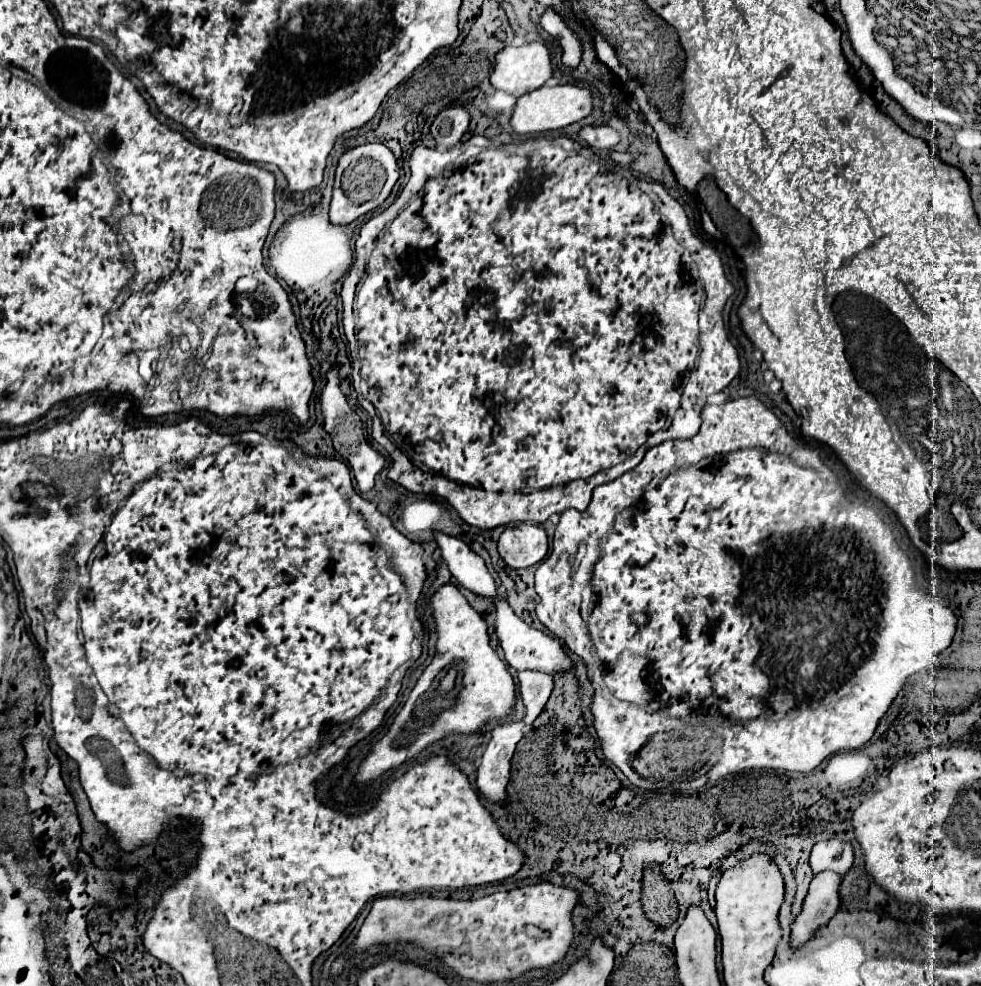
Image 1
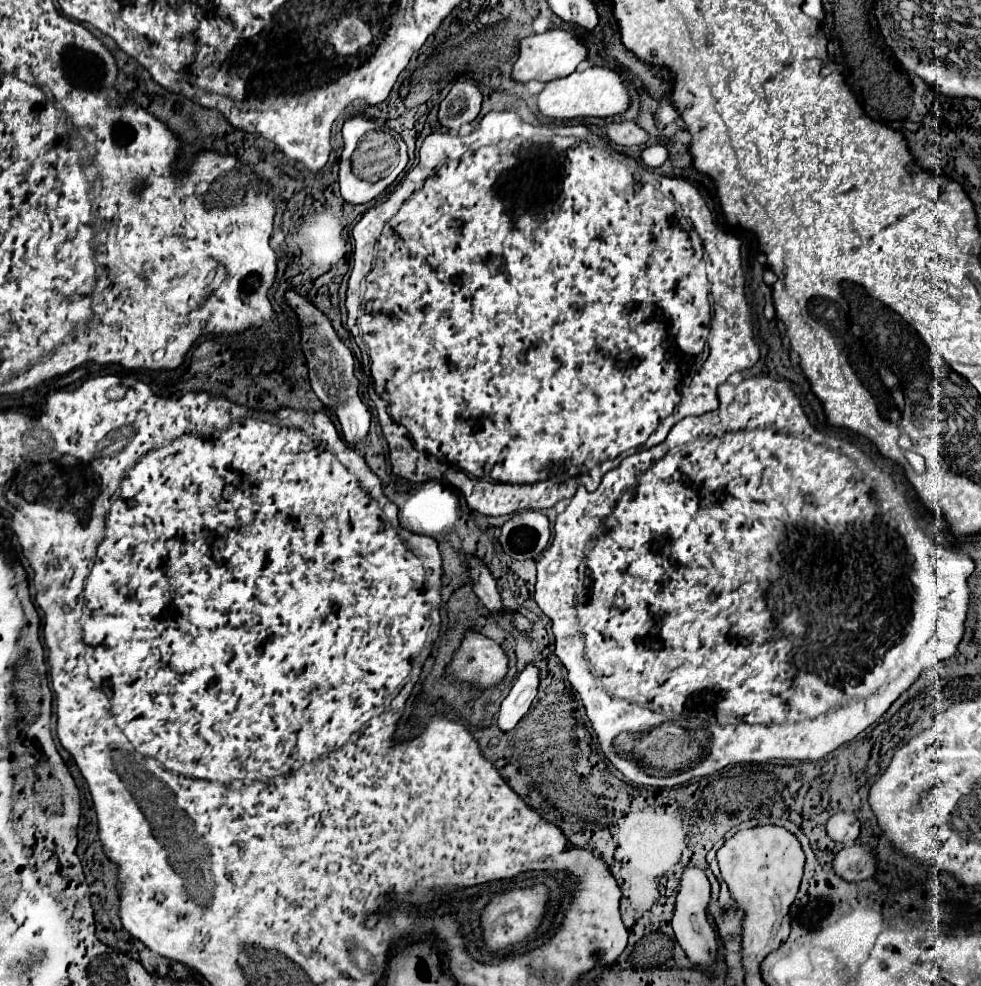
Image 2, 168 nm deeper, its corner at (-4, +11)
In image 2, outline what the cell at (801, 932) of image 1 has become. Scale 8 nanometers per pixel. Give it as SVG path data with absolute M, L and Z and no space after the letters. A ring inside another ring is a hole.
M851 845L837 853L833 869L841 873L845 881L863 881L875 875L877 859L867 845Z

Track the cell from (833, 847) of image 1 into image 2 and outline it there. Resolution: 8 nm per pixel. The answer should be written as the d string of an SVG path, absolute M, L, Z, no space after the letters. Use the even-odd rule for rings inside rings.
M849 811L835 813L827 823L827 833L833 841L843 843L845 847L853 845L859 835L859 821L857 821L855 813L849 813Z

